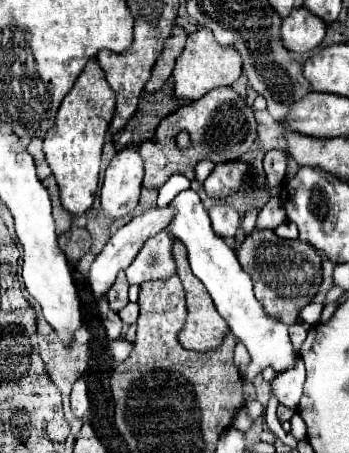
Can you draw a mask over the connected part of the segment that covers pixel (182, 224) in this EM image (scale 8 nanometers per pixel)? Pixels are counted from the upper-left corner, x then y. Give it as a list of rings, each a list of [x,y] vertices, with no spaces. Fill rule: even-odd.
[[[185,189],[169,205],[175,207],[175,219],[169,223],[167,231],[173,237],[179,237],[183,241],[183,245],[187,247],[191,271],[207,287],[219,315],[227,321],[231,333],[241,343],[245,343],[245,347],[251,355],[245,379],[253,381],[267,367],[273,367],[275,373],[293,369],[293,365],[299,361],[299,353],[295,353],[295,349],[293,349],[287,325],[277,321],[275,317],[267,315],[263,305],[255,299],[251,277],[241,269],[235,251],[229,249],[225,245],[225,241],[213,233],[207,209],[203,207],[199,195],[193,189]]]

